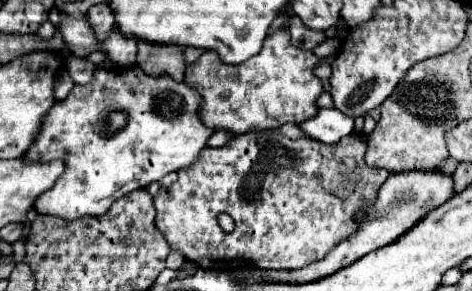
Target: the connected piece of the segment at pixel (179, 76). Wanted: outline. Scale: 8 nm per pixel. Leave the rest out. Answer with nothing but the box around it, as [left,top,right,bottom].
[137,40,187,80]

